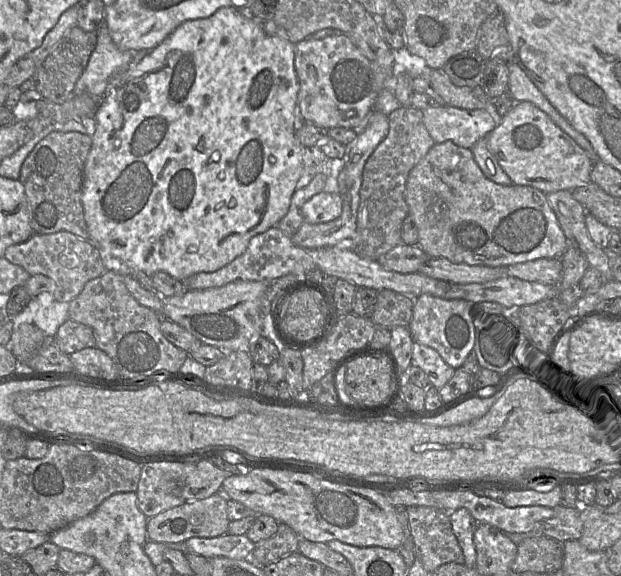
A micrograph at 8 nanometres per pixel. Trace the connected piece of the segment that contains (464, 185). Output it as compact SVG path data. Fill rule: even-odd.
M451 141L435 143L410 171L405 189L409 214L415 221L418 245L430 258L446 258L468 265L507 267L540 258L559 258L568 247L567 238L542 191L511 184L500 185L488 179L476 163L471 149Z

